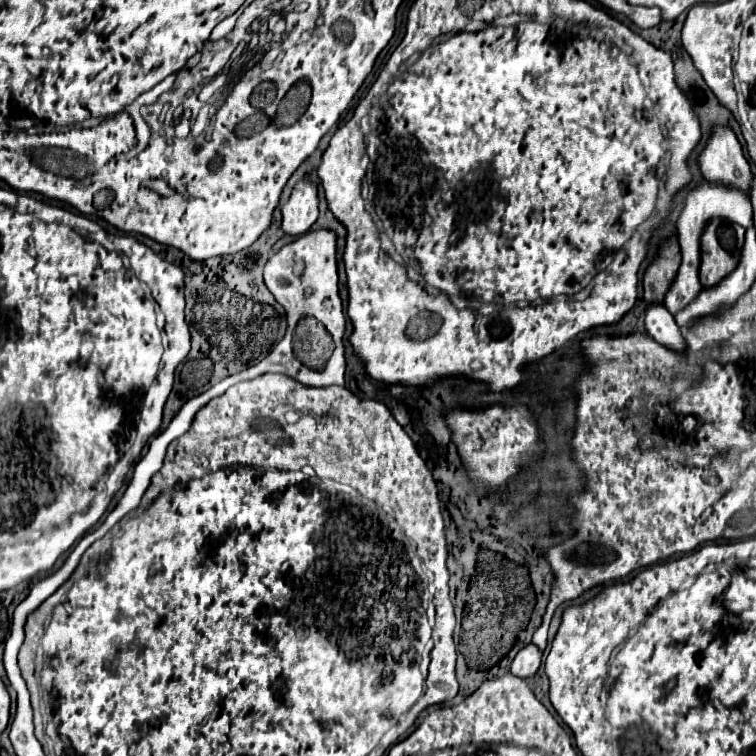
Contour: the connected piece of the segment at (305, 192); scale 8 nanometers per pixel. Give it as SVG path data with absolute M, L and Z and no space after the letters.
M310 181L296 183L288 203L282 207L282 231L286 235L304 235L318 219L318 191Z

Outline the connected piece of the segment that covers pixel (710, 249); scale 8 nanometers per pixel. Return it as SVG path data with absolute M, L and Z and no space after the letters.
M714 219L704 229L700 241L700 283L704 289L710 289L738 267L744 247L744 229L726 219Z

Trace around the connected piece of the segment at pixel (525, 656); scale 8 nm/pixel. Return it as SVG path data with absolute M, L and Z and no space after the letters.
M526 645L524 649L518 651L516 659L512 661L512 673L526 679L526 677L532 677L536 675L536 671L540 669L540 663L542 663L542 653L536 649L536 645Z

